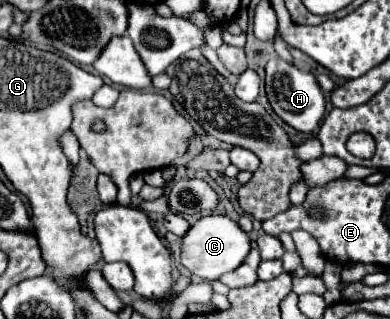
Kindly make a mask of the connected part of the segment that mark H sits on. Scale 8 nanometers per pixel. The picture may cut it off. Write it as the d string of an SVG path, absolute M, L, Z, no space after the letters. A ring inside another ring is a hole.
M272 58L266 64L266 96L274 108L274 112L292 128L300 132L314 132L324 120L326 114L326 98L324 92L320 90L316 76L312 72L300 70L298 66L282 60L282 58Z

